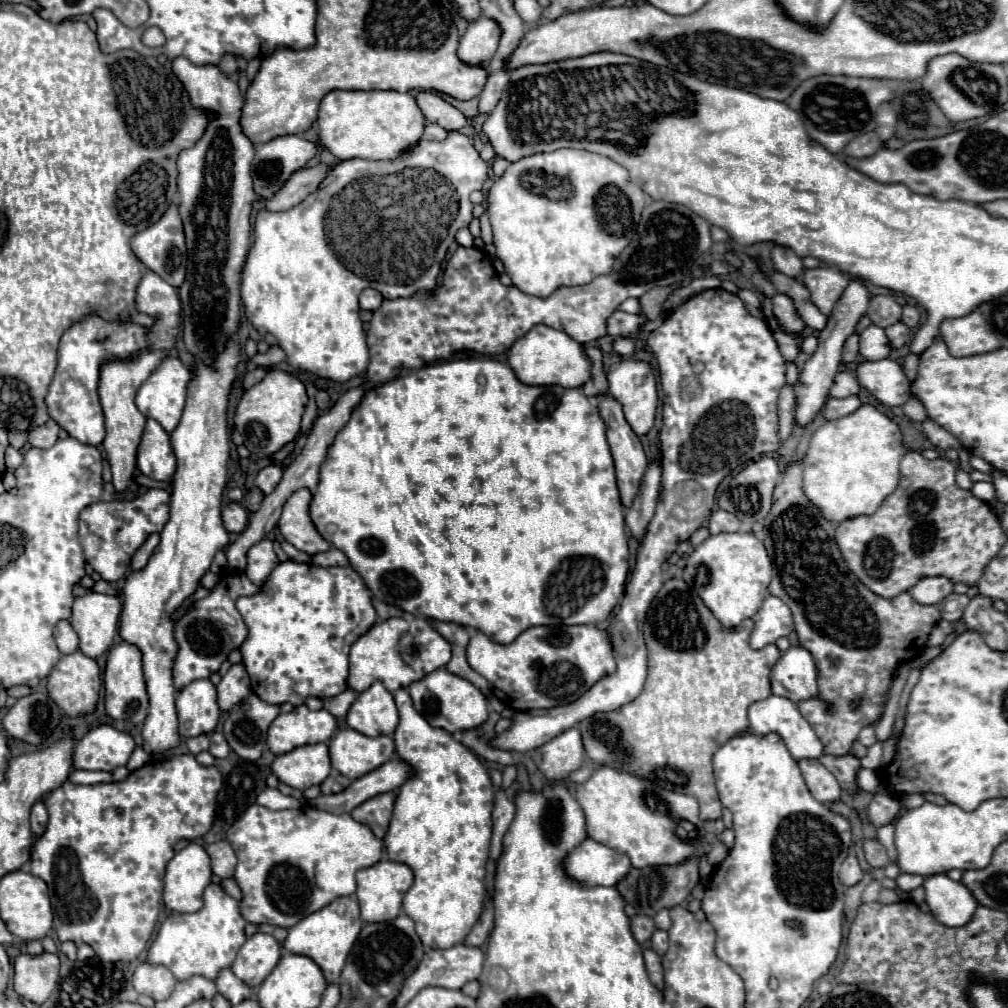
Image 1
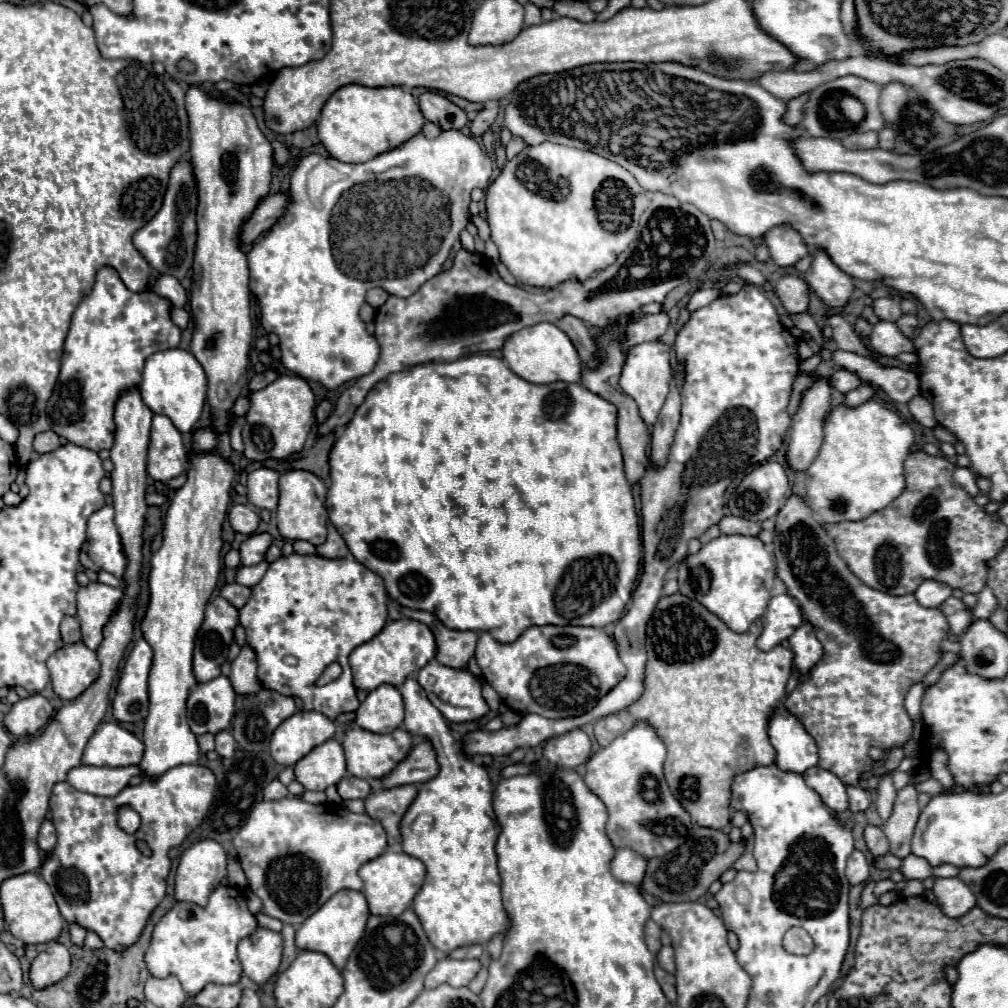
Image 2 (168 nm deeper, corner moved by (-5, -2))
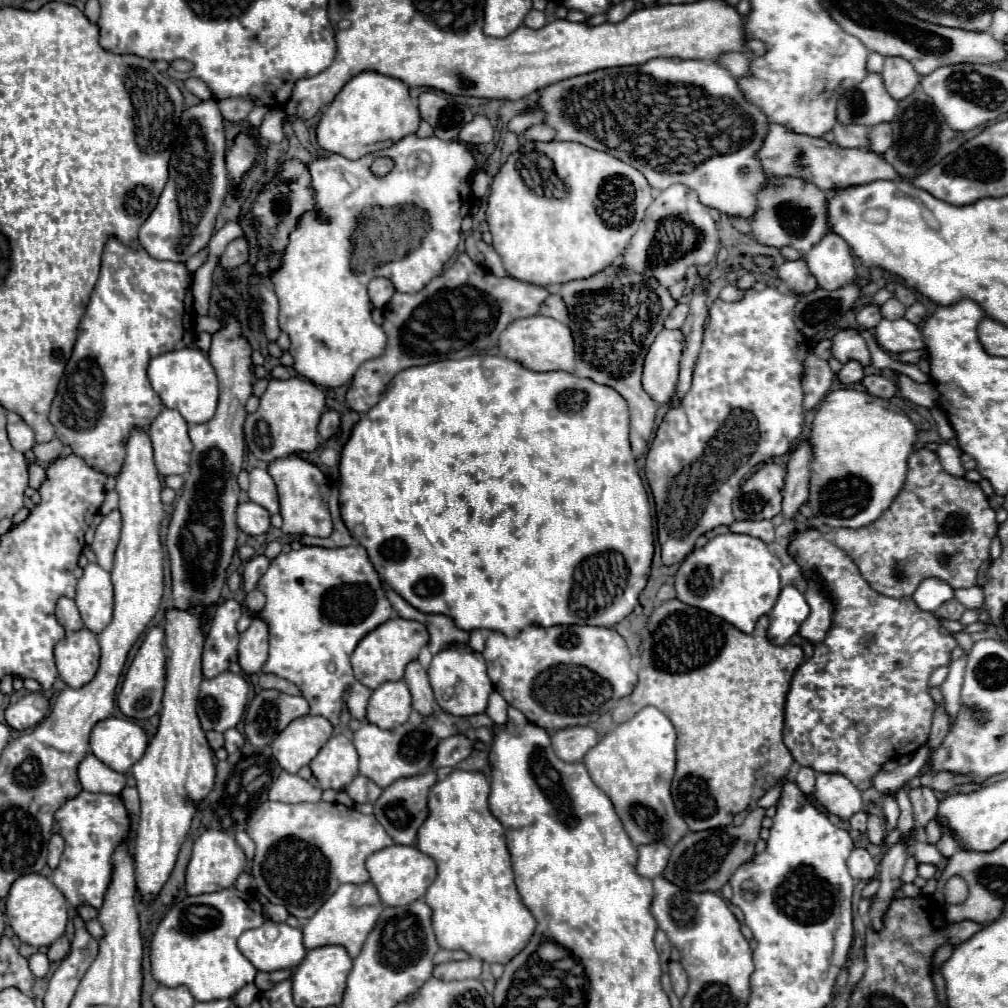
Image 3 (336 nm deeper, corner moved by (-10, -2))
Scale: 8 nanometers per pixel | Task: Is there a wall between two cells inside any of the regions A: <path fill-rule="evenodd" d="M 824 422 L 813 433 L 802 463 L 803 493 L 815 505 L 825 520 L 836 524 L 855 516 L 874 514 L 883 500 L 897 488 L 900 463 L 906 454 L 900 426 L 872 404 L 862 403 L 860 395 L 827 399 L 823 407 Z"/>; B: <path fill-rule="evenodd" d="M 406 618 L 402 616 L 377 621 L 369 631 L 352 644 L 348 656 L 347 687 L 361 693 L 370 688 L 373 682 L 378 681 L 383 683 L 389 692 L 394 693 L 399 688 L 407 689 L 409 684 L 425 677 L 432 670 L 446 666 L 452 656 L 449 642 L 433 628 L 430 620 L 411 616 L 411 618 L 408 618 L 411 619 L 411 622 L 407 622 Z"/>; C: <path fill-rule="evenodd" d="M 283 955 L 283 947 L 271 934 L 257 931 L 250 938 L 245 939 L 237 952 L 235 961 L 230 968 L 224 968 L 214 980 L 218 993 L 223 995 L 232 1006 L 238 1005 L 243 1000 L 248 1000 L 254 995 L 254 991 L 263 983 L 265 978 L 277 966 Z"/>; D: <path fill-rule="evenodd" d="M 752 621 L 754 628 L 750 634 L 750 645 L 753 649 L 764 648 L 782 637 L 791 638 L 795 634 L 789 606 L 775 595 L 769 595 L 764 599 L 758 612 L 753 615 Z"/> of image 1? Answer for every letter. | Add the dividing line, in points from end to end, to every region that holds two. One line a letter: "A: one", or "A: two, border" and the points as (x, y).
A: two, border (862, 403), (847, 415), (826, 421)
B: one
C: two, border (230, 968), (242, 979), (254, 990)
D: one

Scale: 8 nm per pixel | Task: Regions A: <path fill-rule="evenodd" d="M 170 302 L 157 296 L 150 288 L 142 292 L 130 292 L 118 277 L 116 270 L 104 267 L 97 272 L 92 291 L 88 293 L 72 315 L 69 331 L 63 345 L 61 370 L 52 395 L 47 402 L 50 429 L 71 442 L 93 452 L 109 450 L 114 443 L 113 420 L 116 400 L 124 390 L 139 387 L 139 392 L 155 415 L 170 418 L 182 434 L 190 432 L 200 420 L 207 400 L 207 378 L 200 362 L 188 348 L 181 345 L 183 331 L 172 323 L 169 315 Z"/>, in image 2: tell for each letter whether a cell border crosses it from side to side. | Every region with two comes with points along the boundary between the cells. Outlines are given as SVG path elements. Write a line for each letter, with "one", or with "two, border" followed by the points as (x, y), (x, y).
A: two, border (180, 345), (153, 352), (144, 361), (139, 386)

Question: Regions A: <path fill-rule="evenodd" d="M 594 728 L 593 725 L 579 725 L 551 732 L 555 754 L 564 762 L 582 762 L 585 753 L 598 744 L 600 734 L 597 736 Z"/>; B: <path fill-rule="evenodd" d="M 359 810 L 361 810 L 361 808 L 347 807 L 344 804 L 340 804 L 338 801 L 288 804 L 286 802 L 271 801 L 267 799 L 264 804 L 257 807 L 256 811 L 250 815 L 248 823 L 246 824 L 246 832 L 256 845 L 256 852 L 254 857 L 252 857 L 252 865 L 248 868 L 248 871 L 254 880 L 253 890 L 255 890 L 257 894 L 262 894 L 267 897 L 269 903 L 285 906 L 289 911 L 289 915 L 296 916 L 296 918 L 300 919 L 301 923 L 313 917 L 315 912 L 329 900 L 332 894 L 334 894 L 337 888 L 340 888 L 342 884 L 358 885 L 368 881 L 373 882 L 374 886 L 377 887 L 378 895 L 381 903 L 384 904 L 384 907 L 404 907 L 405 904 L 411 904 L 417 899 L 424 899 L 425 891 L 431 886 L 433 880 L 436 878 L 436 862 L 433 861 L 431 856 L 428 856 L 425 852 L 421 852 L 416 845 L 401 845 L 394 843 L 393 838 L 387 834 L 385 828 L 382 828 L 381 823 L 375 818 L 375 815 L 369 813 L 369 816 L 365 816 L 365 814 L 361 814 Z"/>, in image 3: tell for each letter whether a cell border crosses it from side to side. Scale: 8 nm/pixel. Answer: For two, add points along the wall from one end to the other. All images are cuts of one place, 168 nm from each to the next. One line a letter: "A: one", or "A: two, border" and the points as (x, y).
A: one
B: two, border (394, 843), (378, 849), (366, 859), (365, 866), (370, 880)

